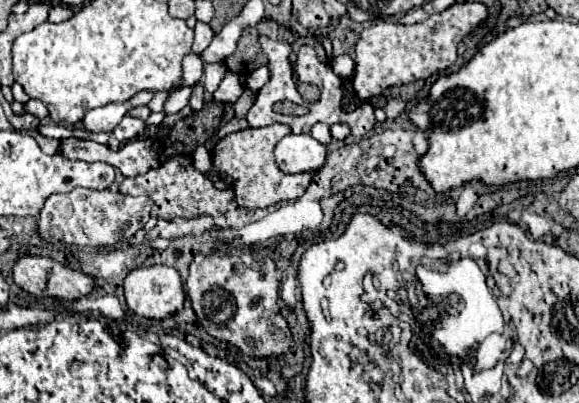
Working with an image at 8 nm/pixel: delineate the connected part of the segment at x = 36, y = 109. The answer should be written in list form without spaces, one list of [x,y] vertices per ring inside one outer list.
[[[29,99],[29,101],[25,103],[25,111],[31,113],[31,115],[35,115],[35,117],[39,117],[39,119],[43,119],[43,117],[49,115],[45,103],[41,103],[39,99]]]

